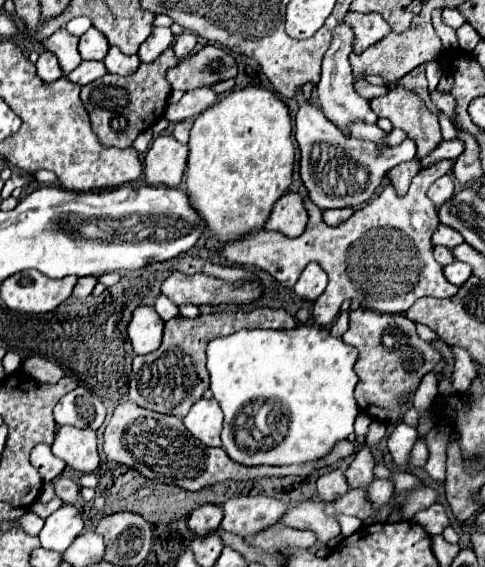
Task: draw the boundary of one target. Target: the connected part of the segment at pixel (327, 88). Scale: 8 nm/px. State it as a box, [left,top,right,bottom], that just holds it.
[316,24,378,132]

